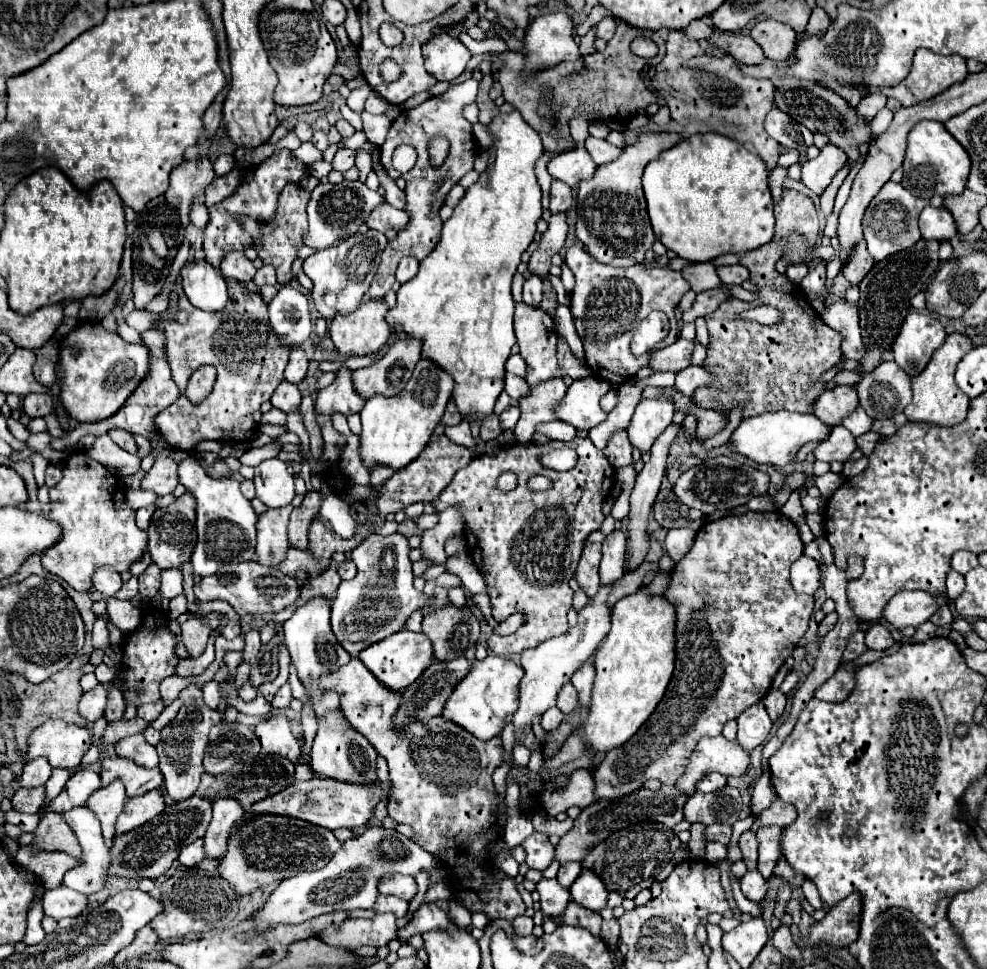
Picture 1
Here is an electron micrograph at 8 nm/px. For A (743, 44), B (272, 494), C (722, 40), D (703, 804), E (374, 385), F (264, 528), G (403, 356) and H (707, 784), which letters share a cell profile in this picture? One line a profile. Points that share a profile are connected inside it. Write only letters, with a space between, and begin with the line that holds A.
A C
B
D
E G
F
H

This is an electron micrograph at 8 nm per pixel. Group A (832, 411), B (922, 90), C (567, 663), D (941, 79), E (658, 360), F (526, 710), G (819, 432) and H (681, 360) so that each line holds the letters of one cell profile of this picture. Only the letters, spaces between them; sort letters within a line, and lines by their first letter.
A
B D
C F
E H
G

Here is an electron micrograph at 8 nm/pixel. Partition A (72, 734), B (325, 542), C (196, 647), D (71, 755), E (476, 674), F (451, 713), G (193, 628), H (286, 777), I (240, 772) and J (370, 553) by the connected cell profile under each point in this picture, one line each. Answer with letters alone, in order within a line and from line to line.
A D
B
C G
E F
H I
J

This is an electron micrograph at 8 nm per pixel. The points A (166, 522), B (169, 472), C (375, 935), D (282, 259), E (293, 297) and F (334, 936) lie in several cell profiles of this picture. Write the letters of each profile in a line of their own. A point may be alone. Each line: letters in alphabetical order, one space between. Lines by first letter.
A
B
C F
D
E

